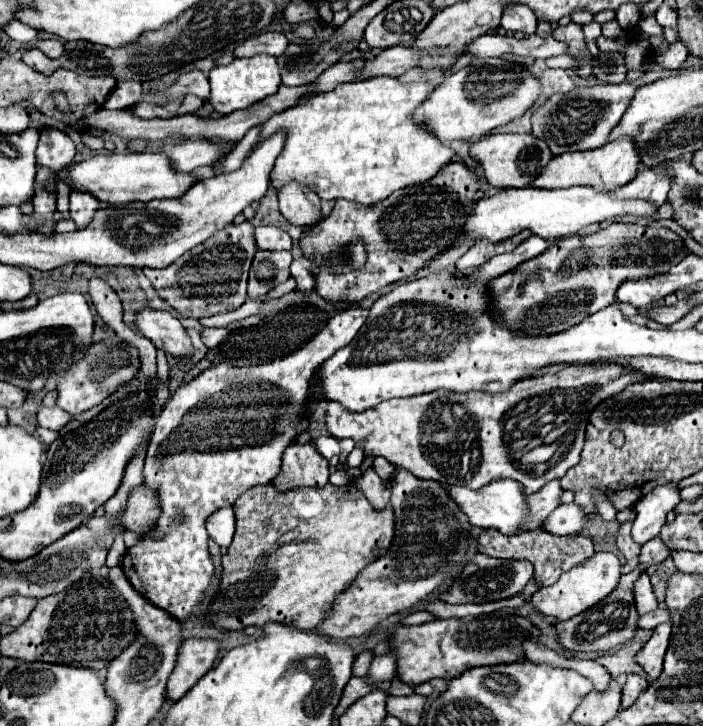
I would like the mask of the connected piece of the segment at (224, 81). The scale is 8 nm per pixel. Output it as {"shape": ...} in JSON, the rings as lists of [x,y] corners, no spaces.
{"shape":[[[255,54],[251,58],[237,58],[227,66],[215,66],[209,72],[209,82],[211,82],[211,94],[209,102],[219,114],[231,114],[237,110],[245,110],[259,100],[275,94],[281,86],[281,72],[277,66],[277,60],[269,54]]]}

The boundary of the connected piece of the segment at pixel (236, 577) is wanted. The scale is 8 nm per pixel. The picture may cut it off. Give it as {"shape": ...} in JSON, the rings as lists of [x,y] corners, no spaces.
{"shape":[[[273,484],[253,486],[245,490],[233,504],[235,510],[235,536],[231,552],[221,560],[223,580],[221,590],[211,604],[211,620],[225,630],[241,630],[247,626],[263,626],[267,620],[295,624],[297,628],[317,628],[333,610],[335,598],[343,594],[357,574],[387,554],[395,534],[395,514],[391,504],[383,510],[371,506],[365,494],[353,484],[323,488],[293,488],[279,492]]]}

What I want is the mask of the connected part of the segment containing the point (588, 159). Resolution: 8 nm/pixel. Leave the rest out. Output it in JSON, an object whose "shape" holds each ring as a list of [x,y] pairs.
{"shape":[[[631,136],[617,138],[605,146],[599,146],[595,150],[585,150],[585,152],[567,152],[563,156],[555,156],[547,168],[539,174],[535,184],[539,188],[569,188],[571,184],[591,184],[595,188],[607,188],[615,190],[627,182],[633,180],[633,176],[641,168],[641,158],[639,158],[639,148]]]}

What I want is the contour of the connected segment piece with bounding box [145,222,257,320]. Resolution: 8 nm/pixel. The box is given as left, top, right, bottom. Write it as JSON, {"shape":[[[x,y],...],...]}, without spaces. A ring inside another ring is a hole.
{"shape":[[[251,222],[229,224],[191,252],[185,252],[179,260],[175,260],[175,264],[163,270],[145,268],[145,276],[153,282],[157,294],[183,318],[201,320],[219,312],[237,310],[247,300],[247,274],[257,252],[253,232],[255,226]],[[185,266],[195,266],[195,280],[191,280],[193,276],[183,274]]]}

